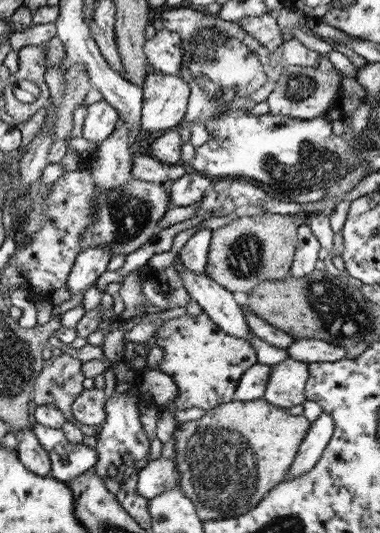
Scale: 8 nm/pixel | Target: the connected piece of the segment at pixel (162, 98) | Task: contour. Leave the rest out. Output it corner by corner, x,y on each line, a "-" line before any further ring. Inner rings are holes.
155,69
147,73
142,84
141,128
153,133
159,130
175,128
184,120
189,96
185,80
177,74
163,74

